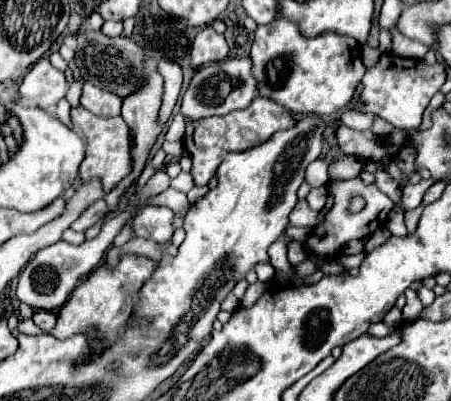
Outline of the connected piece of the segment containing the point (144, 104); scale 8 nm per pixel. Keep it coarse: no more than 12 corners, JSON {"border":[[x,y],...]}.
{"border":[[146,59],[144,87],[125,97],[121,116],[134,137],[128,179],[104,195],[106,217],[148,161],[162,125],[162,75]]}

